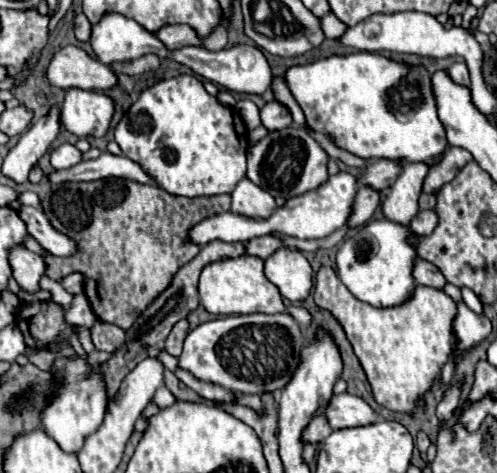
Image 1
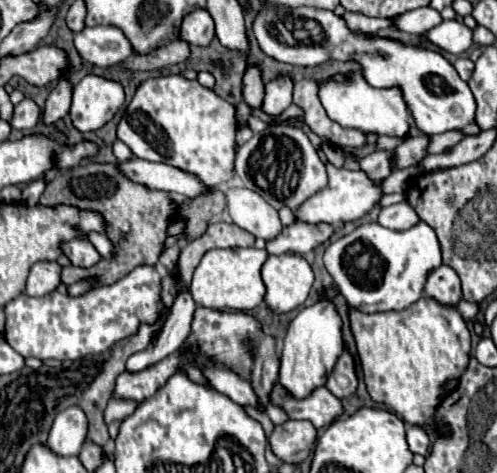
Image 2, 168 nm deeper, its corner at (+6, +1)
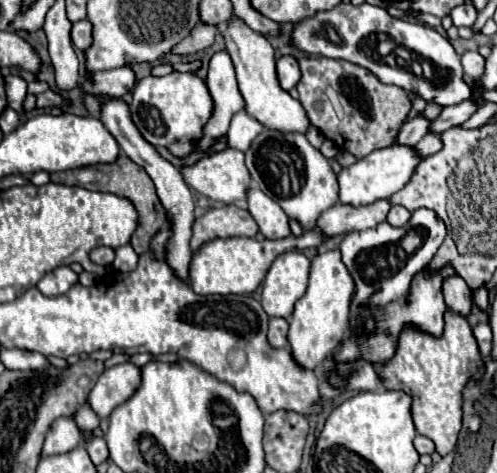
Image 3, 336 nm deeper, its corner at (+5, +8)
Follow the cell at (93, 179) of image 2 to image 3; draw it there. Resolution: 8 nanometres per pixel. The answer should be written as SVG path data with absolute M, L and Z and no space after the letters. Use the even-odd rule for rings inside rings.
M125 154L119 156L119 160L111 162L111 164L93 164L89 168L77 168L77 170L67 170L67 172L53 172L51 174L51 182L55 184L73 184L73 186L81 186L87 190L95 190L95 192L111 192L117 196L123 196L127 200L133 202L139 220L137 220L137 228L131 236L131 246L135 246L137 254L145 254L151 248L151 238L155 236L155 232L159 232L159 228L163 228L163 218L165 218L165 210L155 194L155 184L153 180L147 176L147 172L143 172L141 166L137 166L133 160L129 160ZM85 170L91 170L87 174L83 174ZM85 176L85 180L83 180Z

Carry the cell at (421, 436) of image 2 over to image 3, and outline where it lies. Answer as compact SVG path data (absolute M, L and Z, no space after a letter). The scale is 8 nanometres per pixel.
M417 434L417 436L415 436L415 448L417 448L419 454L431 454L431 452L435 450L435 444L433 444L433 440L429 440L427 436Z

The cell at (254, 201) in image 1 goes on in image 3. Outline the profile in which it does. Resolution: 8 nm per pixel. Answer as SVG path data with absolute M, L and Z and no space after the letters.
M247 188L247 210L265 238L277 240L291 234L289 218L283 208L279 208L279 204L275 204L267 194L259 192L259 188Z

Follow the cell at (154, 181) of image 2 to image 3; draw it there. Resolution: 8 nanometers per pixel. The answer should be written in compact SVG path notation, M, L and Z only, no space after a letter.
M227 148L225 152L205 156L191 166L179 166L179 172L187 186L191 186L193 190L197 190L199 194L203 194L211 200L227 202L227 204L231 204L235 200L245 200L245 190L251 182L251 176L243 164L243 152L235 150L235 148Z

